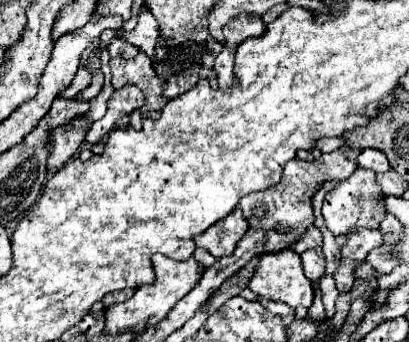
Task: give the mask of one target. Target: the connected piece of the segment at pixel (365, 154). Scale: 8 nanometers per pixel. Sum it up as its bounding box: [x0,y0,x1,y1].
[357,150,389,172]

